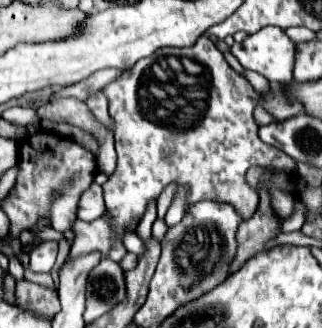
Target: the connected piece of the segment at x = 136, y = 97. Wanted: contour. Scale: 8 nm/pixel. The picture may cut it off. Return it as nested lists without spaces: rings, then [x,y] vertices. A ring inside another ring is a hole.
[[[206,35],[198,37],[192,47],[158,49],[158,53],[138,61],[116,81],[108,83],[102,93],[108,99],[108,113],[114,121],[112,133],[118,153],[116,171],[102,185],[110,221],[96,219],[84,223],[76,219],[72,223],[74,241],[70,257],[90,251],[106,255],[112,243],[112,225],[120,237],[126,227],[136,231],[146,203],[158,199],[168,183],[190,187],[188,205],[202,199],[232,203],[244,219],[254,215],[259,191],[266,186],[262,183],[252,186],[246,181],[246,171],[252,165],[274,171],[269,186],[280,191],[288,189],[296,161],[258,137],[254,105],[262,105],[272,117],[294,117],[304,111],[304,105],[294,99],[282,83],[272,85],[266,95],[256,93],[254,87],[226,63],[224,55]]]

